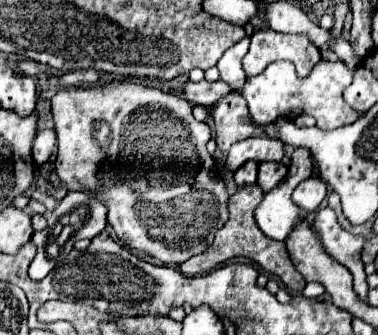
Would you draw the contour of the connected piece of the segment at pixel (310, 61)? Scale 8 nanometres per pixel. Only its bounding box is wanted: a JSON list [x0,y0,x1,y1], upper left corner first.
[243,28,321,78]

